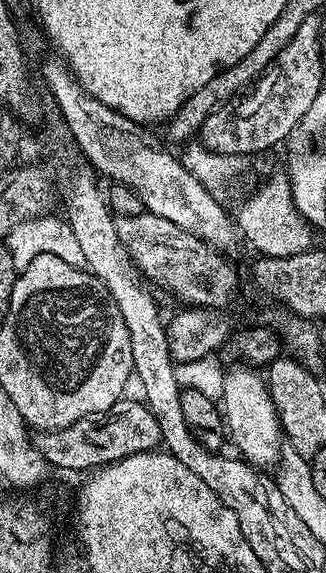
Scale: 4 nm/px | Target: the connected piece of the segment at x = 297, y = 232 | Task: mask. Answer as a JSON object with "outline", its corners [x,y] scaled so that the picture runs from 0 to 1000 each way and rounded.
{"outline":[[[868,304],[834,305],[748,356],[736,370],[718,375],[718,389],[733,408],[761,415],[761,424],[801,447],[837,452],[840,449],[890,449],[923,438],[948,436],[948,391],[914,372],[896,349],[896,325],[883,321]]]}

